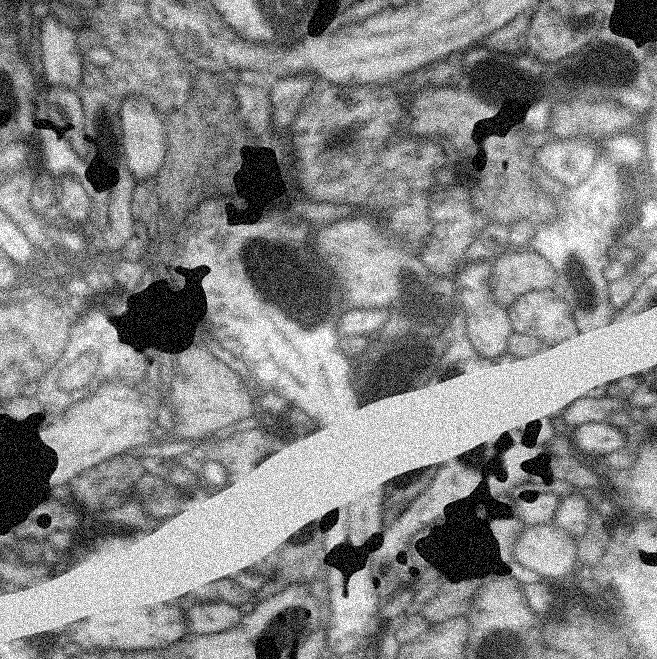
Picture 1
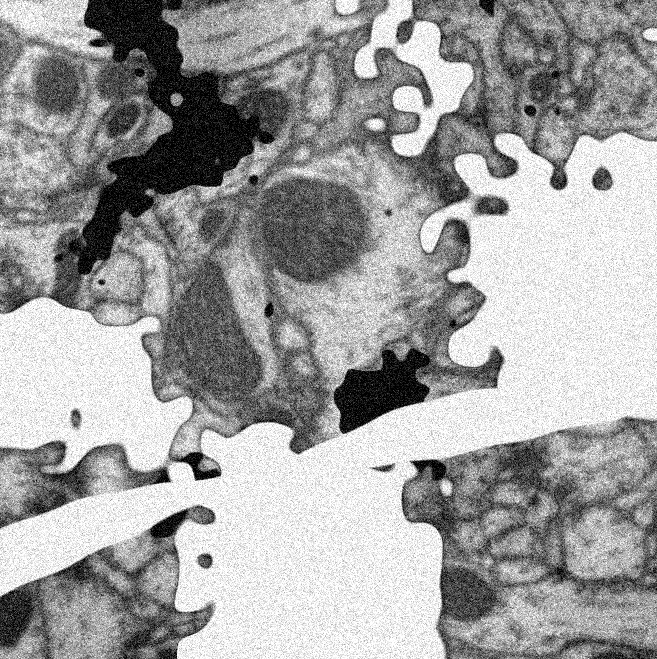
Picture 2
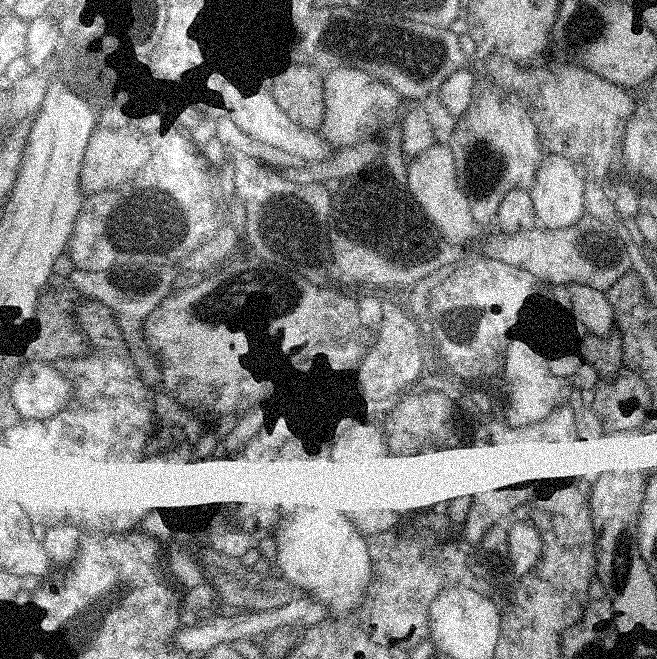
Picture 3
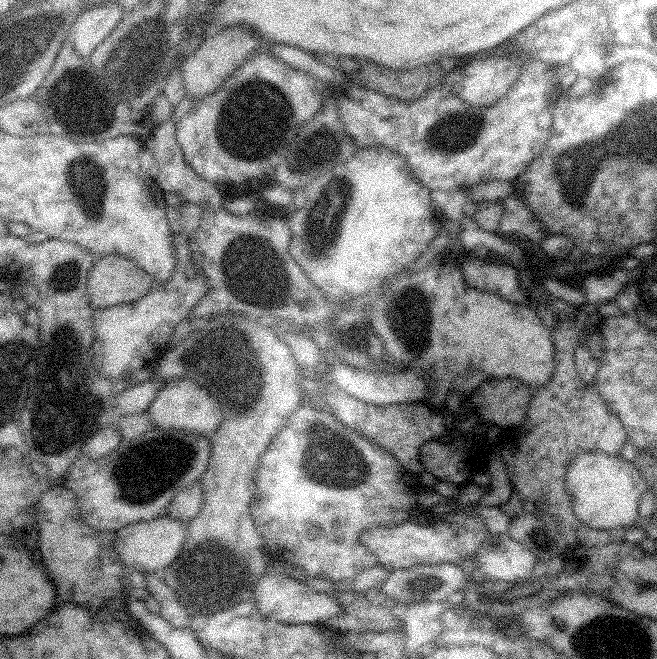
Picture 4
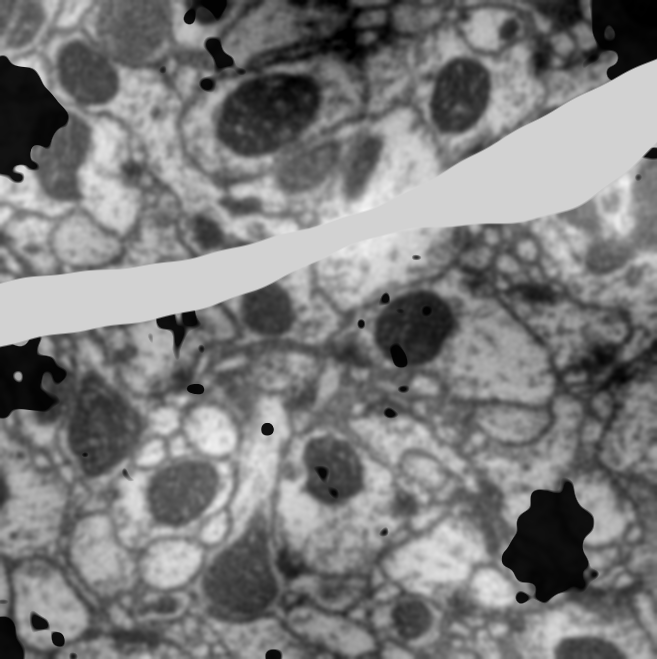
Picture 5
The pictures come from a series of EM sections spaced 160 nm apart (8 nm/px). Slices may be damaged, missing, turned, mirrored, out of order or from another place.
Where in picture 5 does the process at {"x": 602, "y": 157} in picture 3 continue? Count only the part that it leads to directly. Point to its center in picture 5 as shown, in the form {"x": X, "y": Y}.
{"x": 108, "y": 569}

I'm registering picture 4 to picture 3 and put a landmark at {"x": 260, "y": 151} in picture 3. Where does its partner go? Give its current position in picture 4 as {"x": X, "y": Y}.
{"x": 177, "y": 246}

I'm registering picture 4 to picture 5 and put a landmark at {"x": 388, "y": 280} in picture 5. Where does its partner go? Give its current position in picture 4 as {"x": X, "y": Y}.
{"x": 373, "y": 250}

